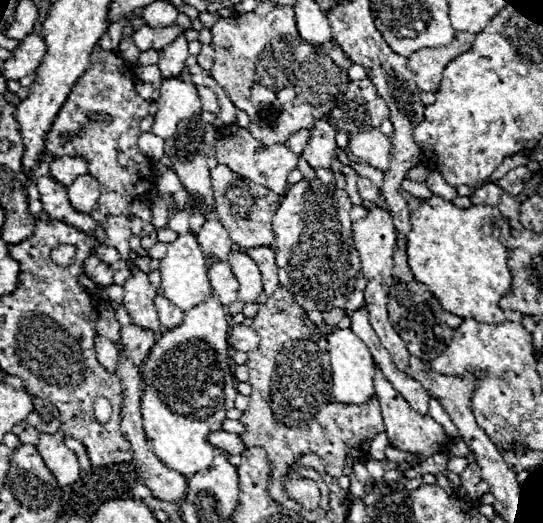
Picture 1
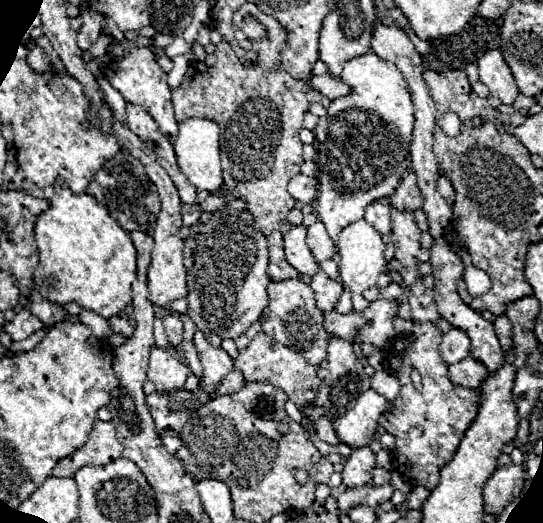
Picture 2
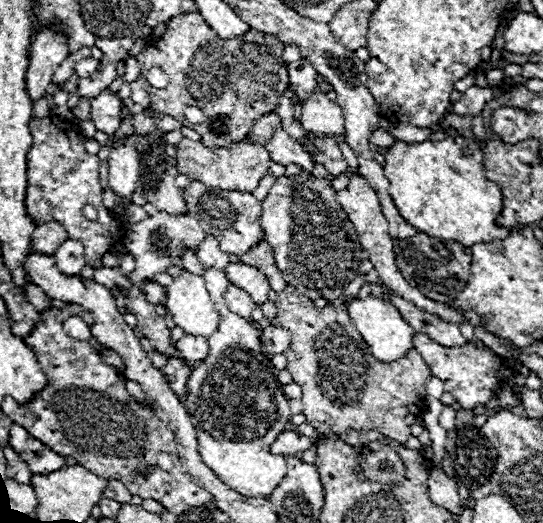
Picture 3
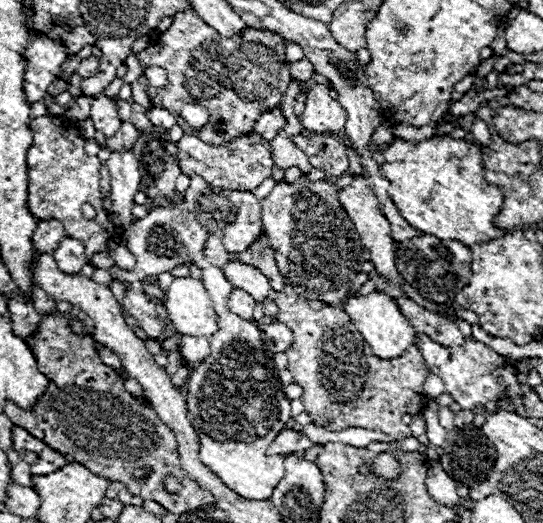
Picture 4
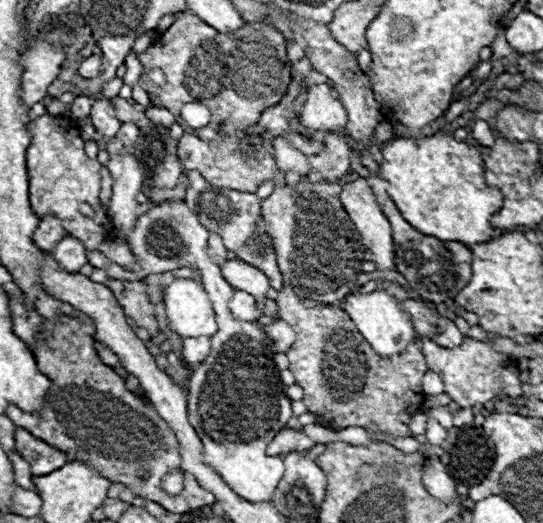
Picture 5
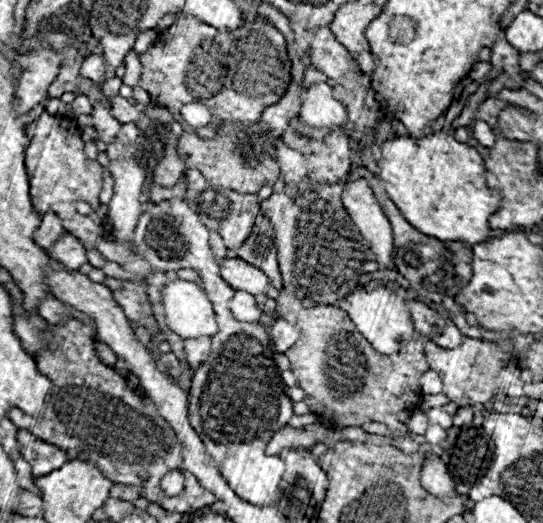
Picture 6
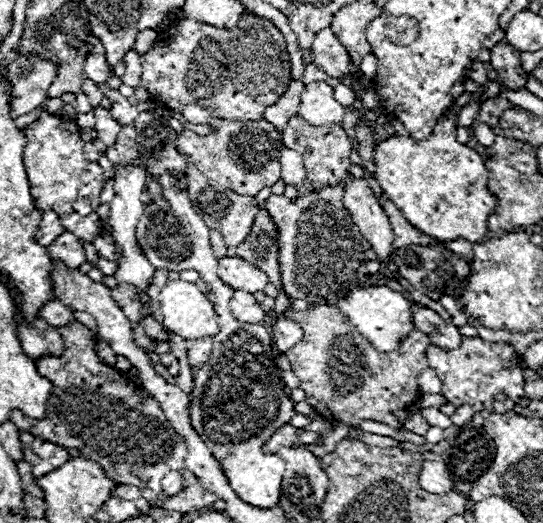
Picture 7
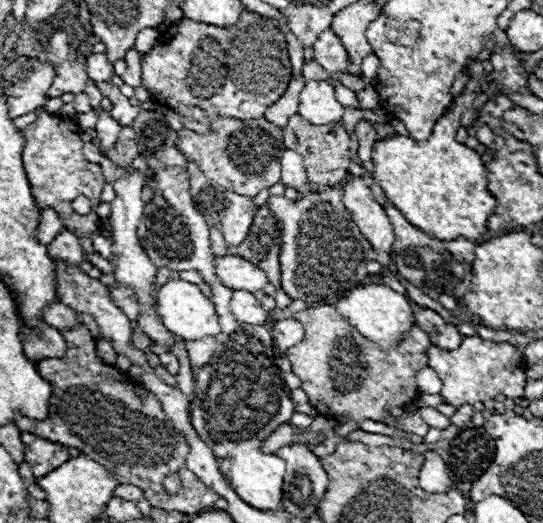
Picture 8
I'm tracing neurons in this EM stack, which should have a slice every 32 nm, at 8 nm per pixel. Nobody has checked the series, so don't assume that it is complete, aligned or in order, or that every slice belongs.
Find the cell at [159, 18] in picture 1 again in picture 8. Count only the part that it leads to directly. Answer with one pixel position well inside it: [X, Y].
[99, 68]

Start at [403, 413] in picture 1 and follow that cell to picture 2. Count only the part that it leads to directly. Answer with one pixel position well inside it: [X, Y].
[142, 81]

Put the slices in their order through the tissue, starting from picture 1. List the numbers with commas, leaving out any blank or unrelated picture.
1, 2, 3, 4, 5, 6, 7, 8

